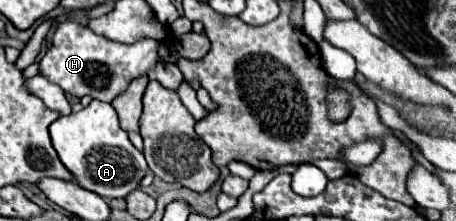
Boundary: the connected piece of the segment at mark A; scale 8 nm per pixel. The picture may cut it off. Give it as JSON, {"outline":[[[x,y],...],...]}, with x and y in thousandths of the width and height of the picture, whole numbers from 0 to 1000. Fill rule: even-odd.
{"outline":[[[204,452],[178,507],[125,534],[107,570],[107,597],[116,670],[134,733],[164,787],[169,833],[221,896],[274,896],[305,842],[327,769],[314,697],[283,643],[279,597],[261,570],[252,489],[235,462]]]}

